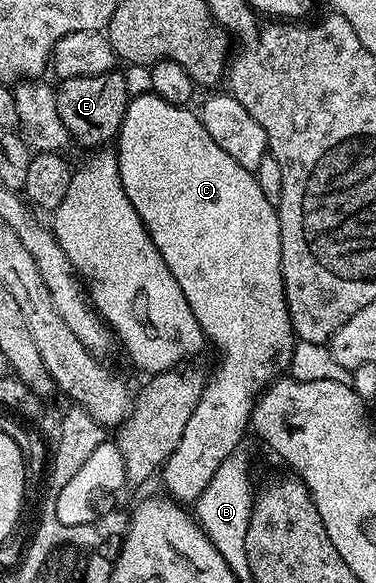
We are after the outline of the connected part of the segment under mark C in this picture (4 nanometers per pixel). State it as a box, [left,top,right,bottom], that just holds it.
[117,92,297,504]

